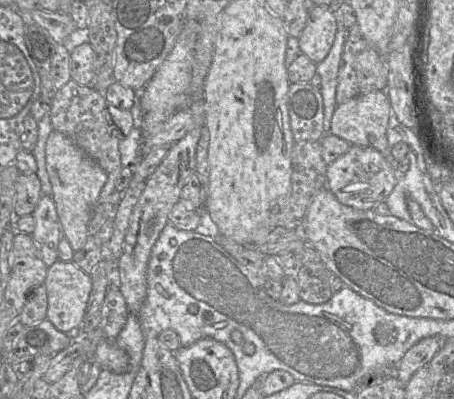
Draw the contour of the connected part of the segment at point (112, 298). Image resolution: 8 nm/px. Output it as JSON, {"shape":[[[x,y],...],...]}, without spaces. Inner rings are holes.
{"shape":[[[109,287],[100,310],[105,340],[115,341],[130,314],[119,287]]]}

